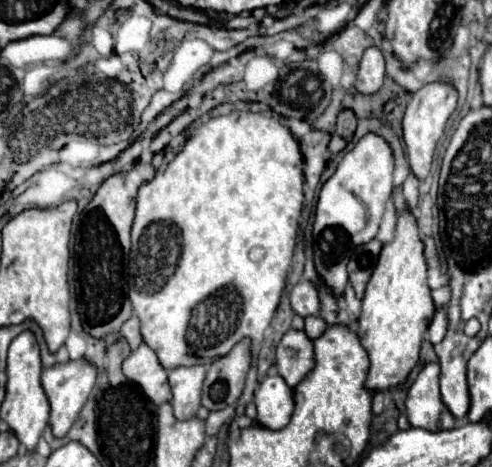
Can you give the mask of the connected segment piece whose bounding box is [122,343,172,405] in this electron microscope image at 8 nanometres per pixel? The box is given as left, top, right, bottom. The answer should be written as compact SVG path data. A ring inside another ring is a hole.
M142 343L136 351L130 353L130 357L124 359L122 369L124 369L124 375L130 381L138 383L144 395L156 405L172 399L168 371L160 365L156 353L146 343Z

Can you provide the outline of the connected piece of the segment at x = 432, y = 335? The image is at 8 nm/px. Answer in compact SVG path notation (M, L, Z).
M438 309L434 313L434 319L430 321L430 327L428 327L428 341L430 343L440 343L444 337L446 337L446 329L448 329L448 319L446 319L446 311L444 309Z

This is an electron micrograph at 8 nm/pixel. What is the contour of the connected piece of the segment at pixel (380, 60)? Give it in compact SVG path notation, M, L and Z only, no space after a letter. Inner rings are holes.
M368 47L362 55L360 69L358 69L358 81L356 89L360 93L376 93L384 83L386 71L384 71L384 55L378 47Z

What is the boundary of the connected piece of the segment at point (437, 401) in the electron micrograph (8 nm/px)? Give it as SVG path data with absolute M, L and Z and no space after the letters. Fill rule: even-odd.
M426 363L424 369L418 373L414 385L408 389L406 411L412 427L442 431L442 429L452 429L456 425L456 419L442 403L438 377L440 377L440 365Z

